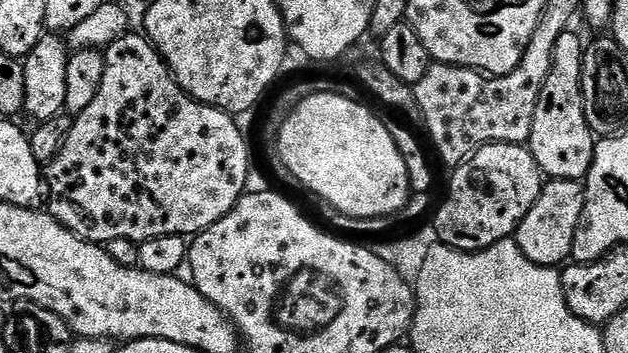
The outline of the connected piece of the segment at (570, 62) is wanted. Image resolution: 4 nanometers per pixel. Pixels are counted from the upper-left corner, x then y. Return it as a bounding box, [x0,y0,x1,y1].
[529,31,597,181]

